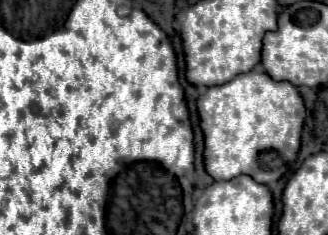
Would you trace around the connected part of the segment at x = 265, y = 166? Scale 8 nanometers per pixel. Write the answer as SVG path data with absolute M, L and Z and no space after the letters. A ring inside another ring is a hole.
M253 69L229 83L209 87L197 99L197 109L205 135L205 169L213 179L233 179L245 173L269 185L297 161L305 103L289 81L273 81L263 69Z

